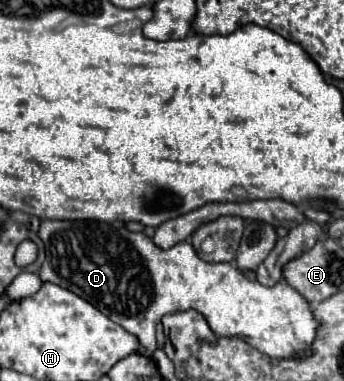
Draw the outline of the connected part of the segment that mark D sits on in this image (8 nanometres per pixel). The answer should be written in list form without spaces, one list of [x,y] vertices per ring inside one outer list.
[[[42,220],[38,230],[40,240],[46,248],[46,260],[38,272],[44,282],[58,284],[80,298],[88,300],[102,314],[106,314],[112,322],[120,324],[134,336],[138,336],[146,354],[154,354],[156,350],[156,324],[166,314],[176,314],[184,310],[200,312],[210,330],[218,338],[242,338],[256,350],[272,356],[272,358],[288,358],[302,356],[310,352],[310,344],[316,336],[316,320],[310,312],[308,302],[284,280],[272,288],[262,286],[260,282],[248,280],[244,272],[240,272],[232,264],[208,264],[204,262],[192,248],[190,242],[180,242],[168,250],[158,248],[152,238],[144,232],[130,232],[126,228],[112,228],[104,222],[94,220]]]

